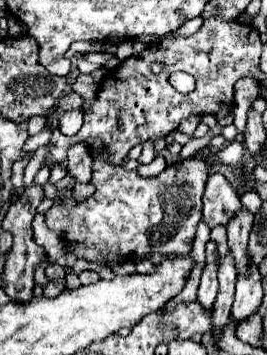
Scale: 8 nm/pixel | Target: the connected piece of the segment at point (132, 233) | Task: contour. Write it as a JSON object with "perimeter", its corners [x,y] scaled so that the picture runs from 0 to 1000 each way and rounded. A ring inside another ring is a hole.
{"perimeter":[[[378,414],[348,437],[348,493],[333,510],[356,521],[356,544],[318,566],[288,566],[273,555],[273,532],[228,532],[221,538],[228,566],[206,566],[199,583],[169,600],[169,628],[191,651],[228,662],[243,713],[266,713],[333,741],[401,746],[416,758],[453,746],[461,735],[521,741],[566,713],[700,718],[715,707],[730,639],[753,617],[753,549],[760,549],[768,510],[783,499],[783,470],[790,454],[715,442],[625,465],[618,482],[603,482],[581,499],[528,499],[513,482],[483,482],[461,465],[423,465],[408,454],[408,420]]]}

